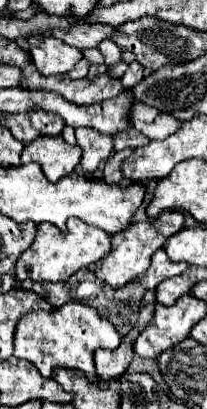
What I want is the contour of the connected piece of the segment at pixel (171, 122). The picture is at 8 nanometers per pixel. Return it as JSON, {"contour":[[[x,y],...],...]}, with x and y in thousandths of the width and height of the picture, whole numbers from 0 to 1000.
{"contour":[[[652,249],[652,259],[633,259],[633,303],[729,342],[787,342],[816,328],[855,323],[874,308],[874,298],[826,279],[768,274],[681,249]]]}

